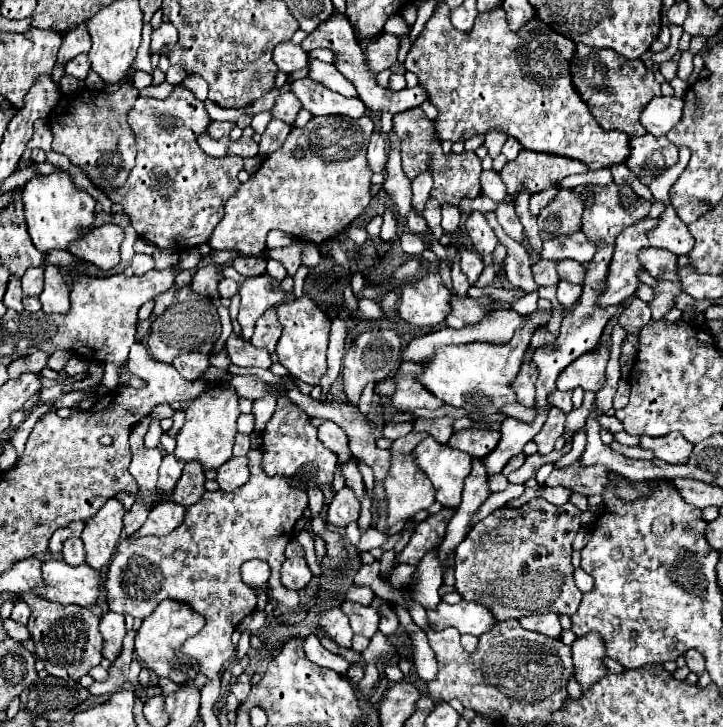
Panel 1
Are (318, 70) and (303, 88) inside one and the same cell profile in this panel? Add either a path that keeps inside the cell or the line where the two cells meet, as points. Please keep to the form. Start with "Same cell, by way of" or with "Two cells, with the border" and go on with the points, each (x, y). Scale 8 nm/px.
Two cells, with the border (309, 77), (314, 81), (318, 81), (318, 83), (327, 87), (330, 91), (340, 93), (344, 97), (359, 98)

